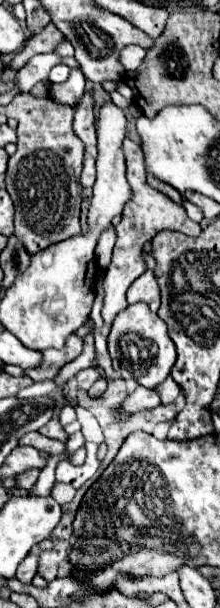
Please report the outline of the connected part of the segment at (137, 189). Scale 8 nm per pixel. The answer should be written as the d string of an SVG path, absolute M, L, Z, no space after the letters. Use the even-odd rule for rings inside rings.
M125 137L123 139L123 153L125 153L125 161L127 161L127 181L131 185L133 197L131 197L131 201L127 201L127 205L123 209L123 219L115 227L117 229L117 243L113 247L113 257L111 257L111 263L109 263L105 279L103 279L105 299L103 299L101 317L103 317L105 325L111 325L113 317L127 307L125 291L145 271L145 261L141 257L143 243L151 241L155 237L155 233L159 233L163 229L185 229L185 235L191 235L191 237L201 233L199 223L191 221L181 205L173 203L167 195L163 195L157 189L147 185L145 167L143 167L143 151L139 149L139 145Z

